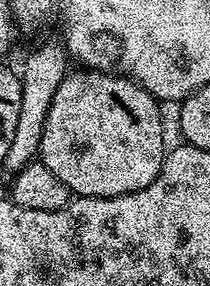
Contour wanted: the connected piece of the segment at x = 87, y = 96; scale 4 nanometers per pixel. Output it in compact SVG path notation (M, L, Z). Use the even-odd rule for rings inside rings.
M72 70L65 76L62 86L58 86L58 94L54 94L54 102L50 102L50 114L46 114L46 126L42 130L40 139L39 163L48 167L50 174L62 178L62 182L68 187L69 193L81 196L125 196L128 192L137 192L154 178L158 178L160 167L164 165L166 147L164 148L164 120L160 117L161 105L156 97L151 96L135 80L126 76L114 76L111 72L93 72L91 70Z

